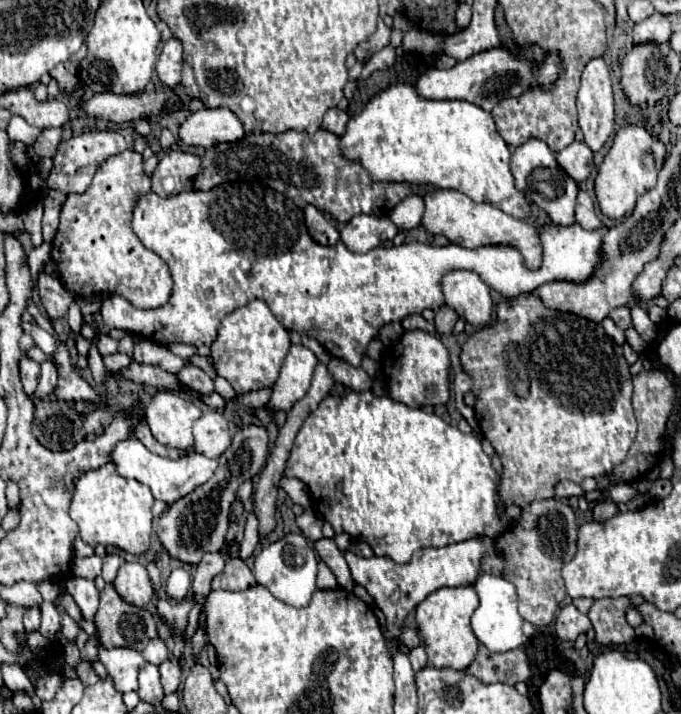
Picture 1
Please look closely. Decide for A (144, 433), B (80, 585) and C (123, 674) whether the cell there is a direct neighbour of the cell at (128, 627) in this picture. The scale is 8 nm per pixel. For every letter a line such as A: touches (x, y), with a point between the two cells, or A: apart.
A: apart
B: touches (98, 606)
C: touches (116, 646)

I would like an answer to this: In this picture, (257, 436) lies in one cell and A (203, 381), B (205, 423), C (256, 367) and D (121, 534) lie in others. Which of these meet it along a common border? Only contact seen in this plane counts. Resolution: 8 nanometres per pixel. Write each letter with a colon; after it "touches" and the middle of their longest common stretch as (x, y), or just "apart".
A: apart
B: touches (227, 447)
C: apart
D: touches (153, 526)

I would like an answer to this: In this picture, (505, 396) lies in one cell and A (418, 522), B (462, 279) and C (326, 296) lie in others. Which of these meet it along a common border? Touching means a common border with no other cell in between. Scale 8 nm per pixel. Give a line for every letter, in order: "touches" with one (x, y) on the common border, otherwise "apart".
A: touches (496, 489)
B: touches (493, 312)
C: touches (516, 296)

